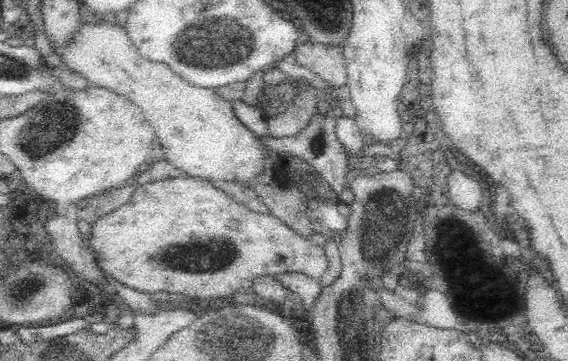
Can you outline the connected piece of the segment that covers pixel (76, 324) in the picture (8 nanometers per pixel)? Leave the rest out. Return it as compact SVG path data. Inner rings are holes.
M72 318L63 323L57 323L57 325L25 325L19 327L17 334L21 343L30 344L33 342L48 342L55 338L62 338L64 335L72 334L83 329L90 324L82 318Z

